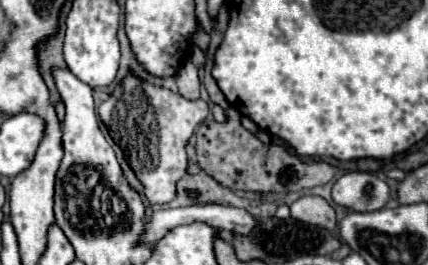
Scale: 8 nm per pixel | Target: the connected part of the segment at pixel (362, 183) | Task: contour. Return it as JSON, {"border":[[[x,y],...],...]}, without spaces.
{"border":[[[349,171],[333,185],[333,201],[351,211],[379,211],[389,201],[389,185],[373,173]]]}

